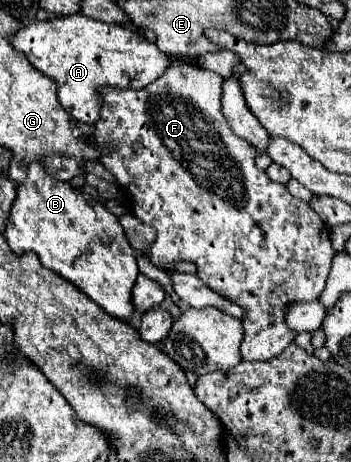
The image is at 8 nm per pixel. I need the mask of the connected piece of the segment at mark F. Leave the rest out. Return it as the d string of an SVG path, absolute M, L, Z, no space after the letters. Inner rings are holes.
M173 63L157 81L153 81L151 85L143 87L143 89L115 89L115 87L105 87L101 89L101 99L103 99L103 105L101 105L101 115L95 123L95 133L93 133L93 139L95 143L103 149L103 157L101 157L101 163L105 165L107 171L111 171L117 179L117 183L133 197L133 213L143 221L143 223L149 223L157 229L157 239L151 247L151 263L157 265L157 267L165 267L165 265L171 265L179 259L185 259L185 261L193 261L197 265L197 277L209 285L213 291L217 291L219 295L231 299L233 303L237 303L239 307L245 309L245 315L243 315L243 341L241 341L241 355L245 361L267 361L271 357L277 357L287 345L293 343L295 335L297 333L291 333L291 329L287 329L287 323L285 323L285 311L287 311L287 305L289 303L295 303L295 301L311 301L311 299L319 299L321 291L325 289L325 281L327 281L327 275L329 275L329 269L331 269L331 259L335 255L335 249L329 241L329 227L319 219L319 215L311 209L309 203L301 201L301 199L295 199L285 185L281 183L273 183L265 171L257 169L255 165L255 157L257 157L257 149L253 145L249 145L247 141L243 141L241 137L237 137L225 115L221 113L221 89L223 85L223 77L219 77L217 73L211 73L211 71L203 71L199 67L191 67L191 65L183 65L183 63Z

